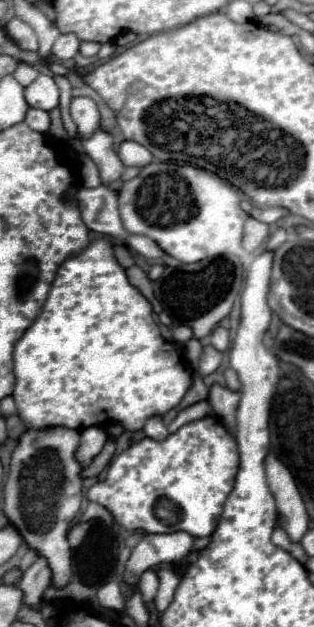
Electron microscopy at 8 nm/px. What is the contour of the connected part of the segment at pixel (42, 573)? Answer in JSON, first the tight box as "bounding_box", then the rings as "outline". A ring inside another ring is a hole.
{"bounding_box":[18,559,50,611],"outline":[[[36,559],[18,581],[18,589],[24,593],[22,603],[34,611],[40,611],[42,595],[48,587],[50,587],[50,571],[44,559]]]}

